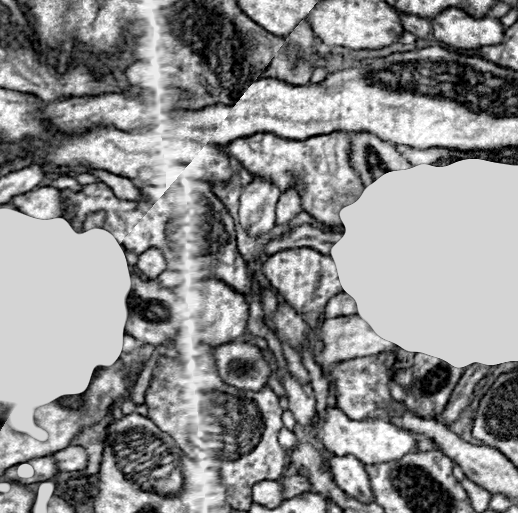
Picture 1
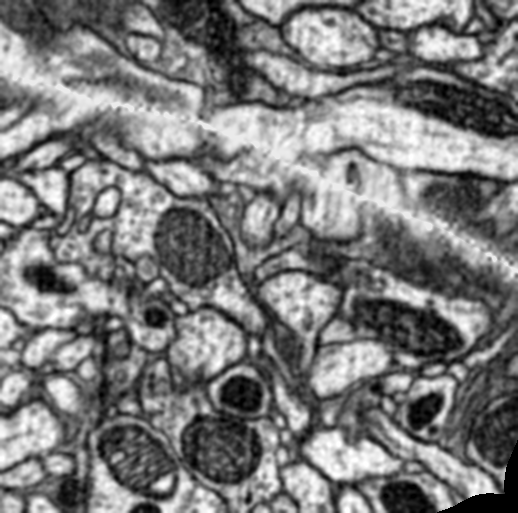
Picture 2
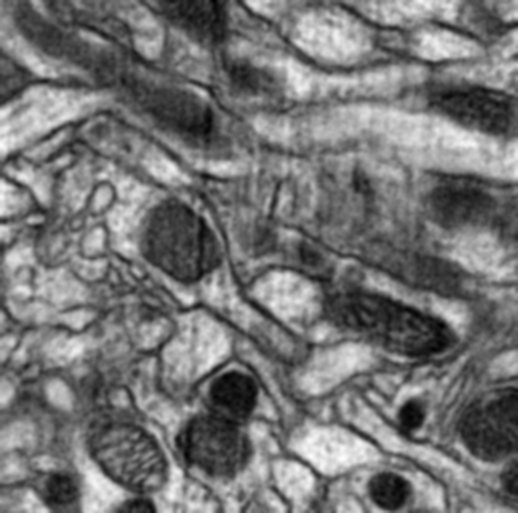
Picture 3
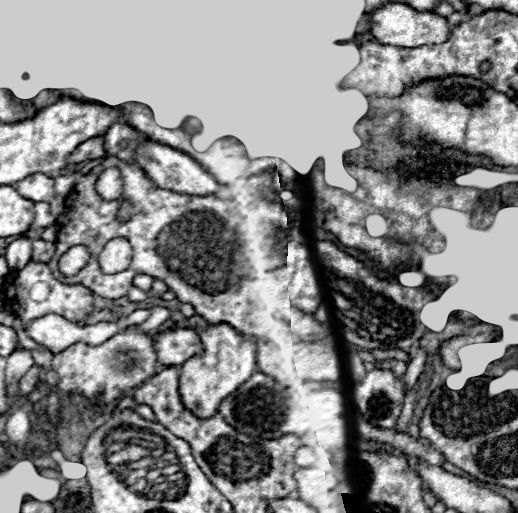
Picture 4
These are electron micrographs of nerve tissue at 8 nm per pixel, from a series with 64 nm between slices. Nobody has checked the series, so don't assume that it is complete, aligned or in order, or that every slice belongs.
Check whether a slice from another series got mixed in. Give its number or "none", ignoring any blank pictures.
none

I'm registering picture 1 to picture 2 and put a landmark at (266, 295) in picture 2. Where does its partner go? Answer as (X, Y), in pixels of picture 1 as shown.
(267, 271)

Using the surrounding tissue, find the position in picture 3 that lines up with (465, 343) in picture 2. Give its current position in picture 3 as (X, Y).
(458, 341)

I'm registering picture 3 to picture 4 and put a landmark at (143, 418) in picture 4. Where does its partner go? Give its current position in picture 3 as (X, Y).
(121, 402)

